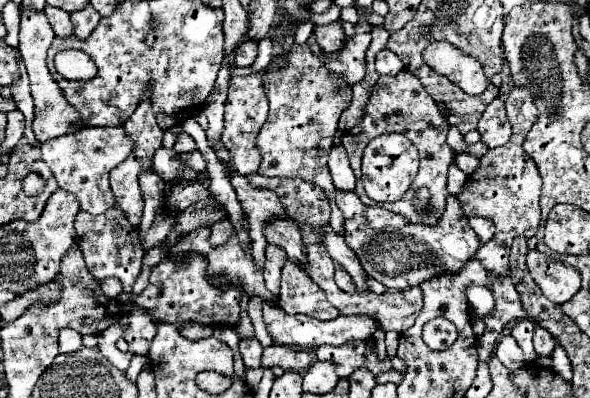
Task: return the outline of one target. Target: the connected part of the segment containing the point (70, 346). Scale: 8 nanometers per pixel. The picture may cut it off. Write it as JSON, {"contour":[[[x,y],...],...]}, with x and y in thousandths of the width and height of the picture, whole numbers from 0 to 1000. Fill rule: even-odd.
{"contour":[[[105,827],[98,867],[102,867],[102,887],[122,887],[122,882],[132,882],[139,872],[139,847],[132,842],[132,832]]]}

